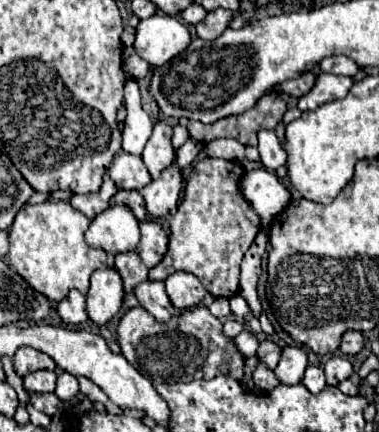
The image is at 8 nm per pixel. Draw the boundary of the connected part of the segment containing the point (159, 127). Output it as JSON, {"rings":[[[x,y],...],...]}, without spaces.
{"rings":[[[159,120],[153,126],[153,134],[149,138],[149,142],[145,144],[143,150],[143,162],[149,170],[149,174],[153,178],[159,178],[159,174],[173,162],[175,158],[175,150],[171,144],[171,136],[173,136],[173,128],[171,124],[167,124],[165,120]]]}

